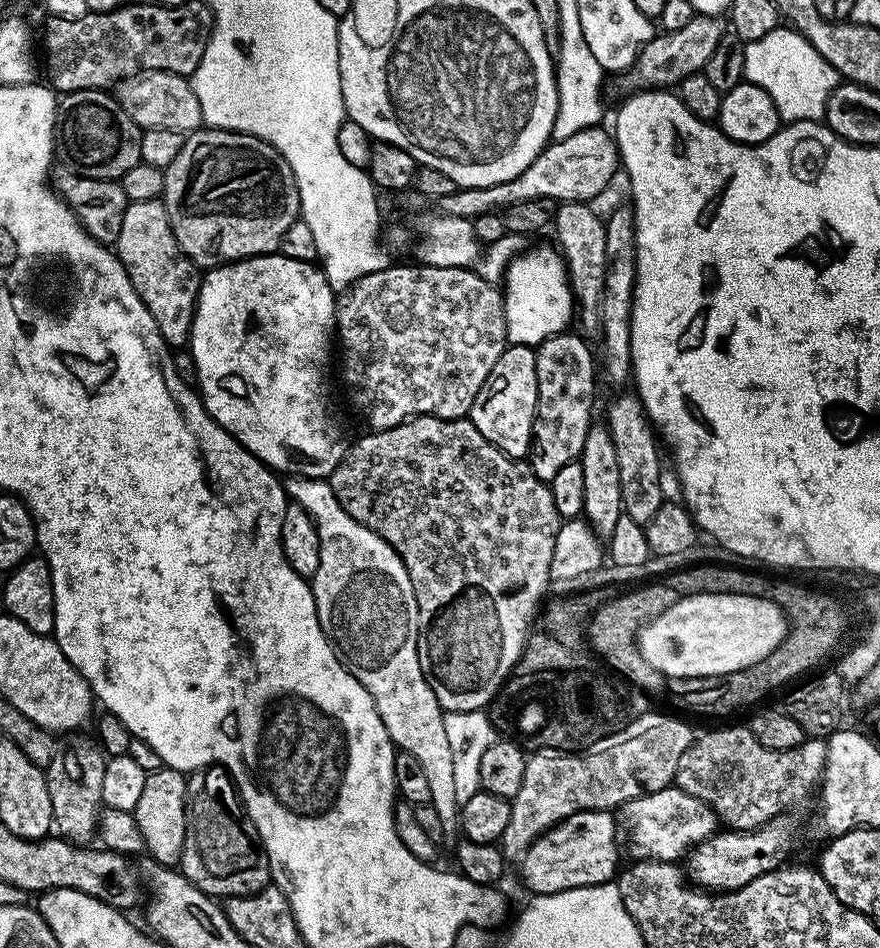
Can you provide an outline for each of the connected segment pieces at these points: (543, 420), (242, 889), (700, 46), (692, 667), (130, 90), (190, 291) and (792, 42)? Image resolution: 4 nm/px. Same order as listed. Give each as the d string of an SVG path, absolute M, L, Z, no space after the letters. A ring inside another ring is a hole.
M565 330L535 345L538 402L532 423L532 444L526 459L536 477L545 482L551 482L562 466L570 466L570 462L580 459L582 446L586 446L586 434L594 423L592 403L596 400L598 364L592 361L589 341L580 336Z
M210 764L206 768L198 768L187 777L186 786L186 842L182 842L179 871L198 890L202 890L213 898L229 896L253 896L269 887L272 871L268 865L268 856L260 844L260 835L254 822L248 816L240 793L222 764Z
M692 16L689 24L682 26L682 30L661 31L653 35L652 40L646 42L644 49L636 55L632 67L627 68L619 77L620 84L628 94L645 90L675 89L686 77L703 73L706 62L710 62L714 49L725 35L724 16Z
M706 590L702 594L694 594L693 596L682 596L677 599L676 604L666 610L661 616L653 616L647 624L643 625L638 632L638 647L642 658L651 666L655 672L660 673L665 678L673 680L699 680L701 676L725 676L731 672L741 672L750 666L754 666L758 662L765 660L771 652L773 652L788 636L790 627L789 617L786 615L785 609L777 604L775 600L767 600L766 598L750 598L747 594L740 590L733 590L730 594L710 594Z
M142 72L138 76L130 76L120 81L114 95L120 101L122 110L126 110L126 114L130 114L142 130L157 128L191 134L204 124L198 94L194 94L191 83L185 77L173 72Z
M163 199L129 203L122 218L122 234L118 234L114 251L124 263L138 298L142 298L146 310L150 310L150 318L154 318L169 349L183 349L192 334L202 272L178 246L170 230Z
M779 26L761 40L745 43L746 66L744 80L754 86L762 86L778 110L781 121L824 120L828 99L842 77L839 72L810 46L810 42L791 26Z

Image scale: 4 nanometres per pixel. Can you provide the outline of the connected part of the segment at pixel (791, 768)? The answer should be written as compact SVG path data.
M744 726L744 728L716 728L713 732L708 732L705 736L697 735L693 739L692 745L686 750L686 754L682 754L682 758L678 761L678 770L676 771L676 779L674 781L675 787L681 788L686 794L690 794L694 798L698 798L702 802L706 802L706 806L710 806L712 811L716 813L721 821L724 820L729 829L738 832L753 832L756 828L763 827L764 824L770 822L776 816L785 815L786 810L791 804L799 802L803 796L813 795L814 789L821 783L824 775L824 763L826 762L828 754L827 743L820 738L808 738L800 745L799 749L794 752L775 752L766 746L762 746L762 742L758 742L758 738L754 738L751 727Z

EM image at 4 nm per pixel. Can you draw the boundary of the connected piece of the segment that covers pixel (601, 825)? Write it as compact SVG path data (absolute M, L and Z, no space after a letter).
M608 810L575 812L562 823L555 824L548 832L542 833L526 849L518 864L520 876L529 888L529 893L545 896L571 888L613 883L621 864L620 844L616 841L618 820L612 816L615 815Z

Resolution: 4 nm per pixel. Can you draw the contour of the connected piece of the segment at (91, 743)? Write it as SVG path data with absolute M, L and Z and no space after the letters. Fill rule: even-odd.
M72 734L67 737L68 745L63 745L62 751L55 756L52 760L52 764L46 769L46 775L48 777L48 789L50 790L50 802L52 803L52 823L55 831L59 833L65 840L71 840L73 844L77 846L88 846L93 843L94 837L98 832L98 821L100 819L100 813L102 811L102 774L104 773L104 765L106 763L105 753L102 751L99 743L95 739L80 736L84 734Z

